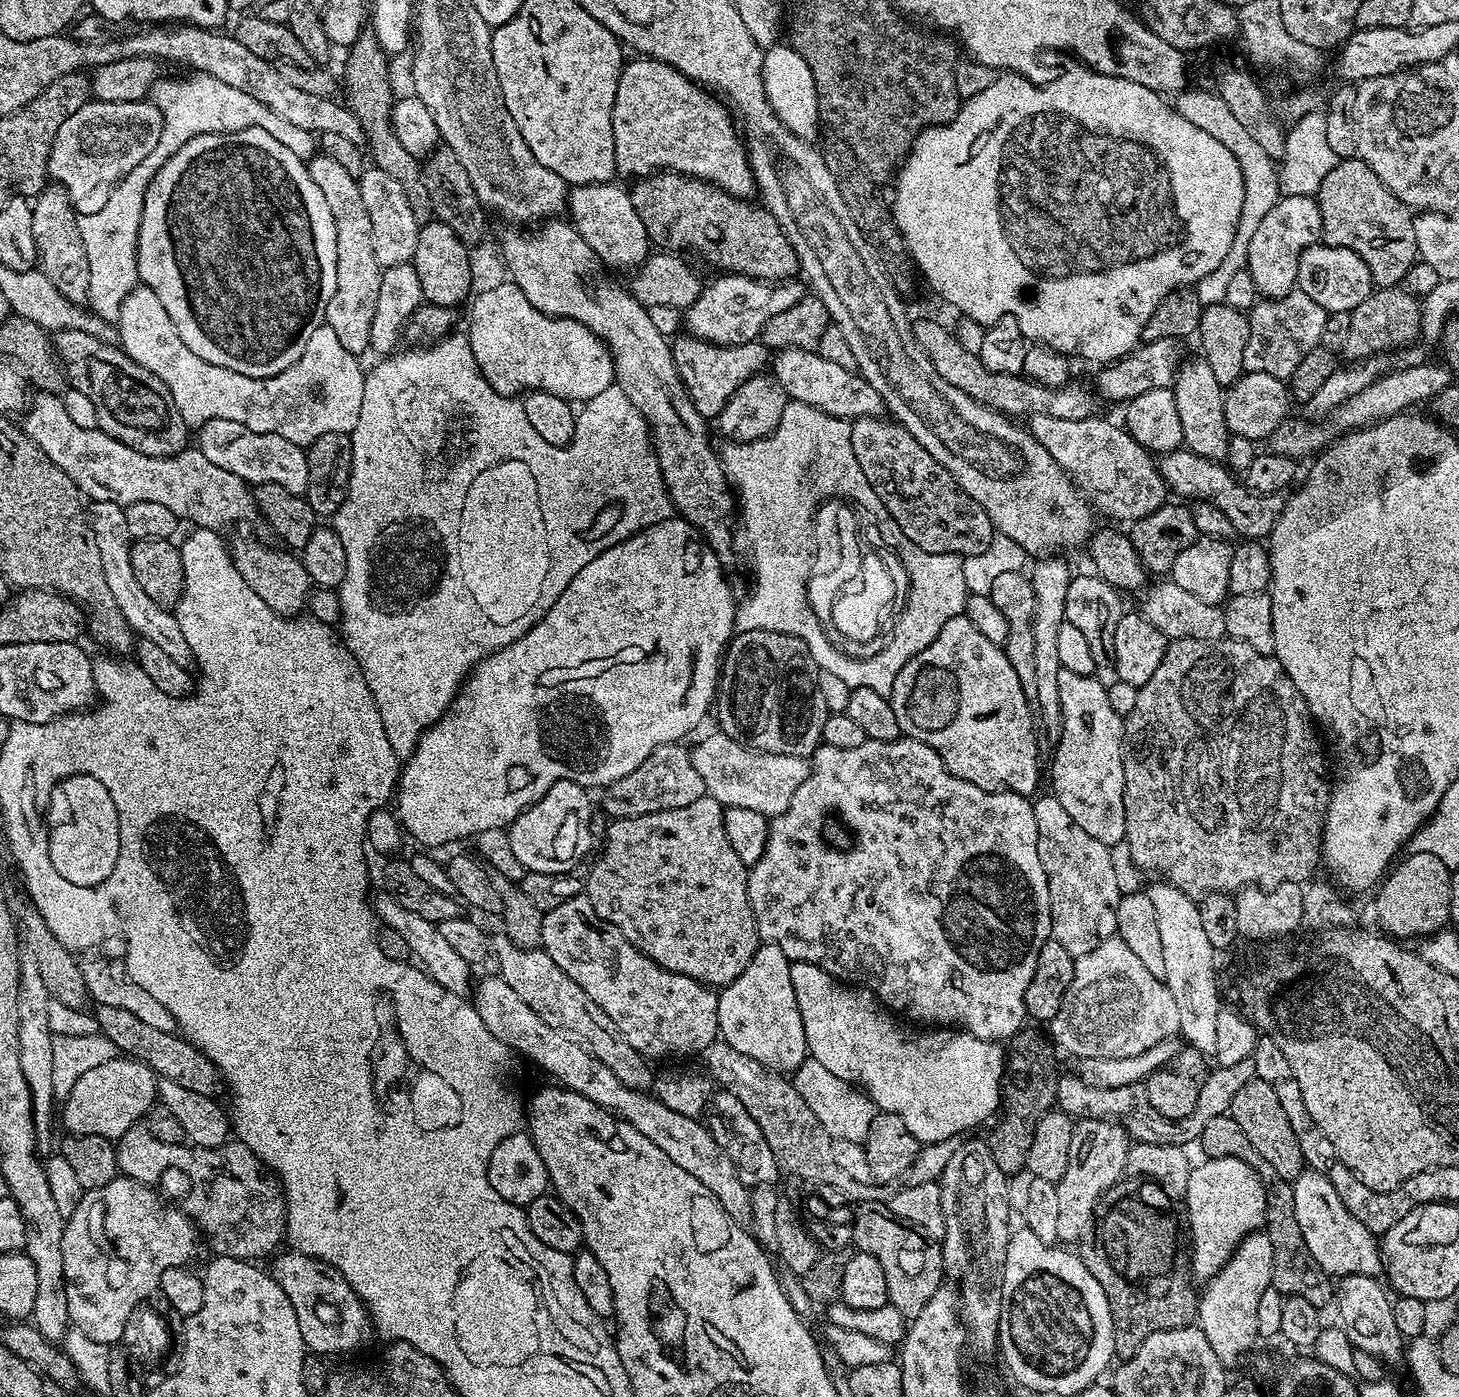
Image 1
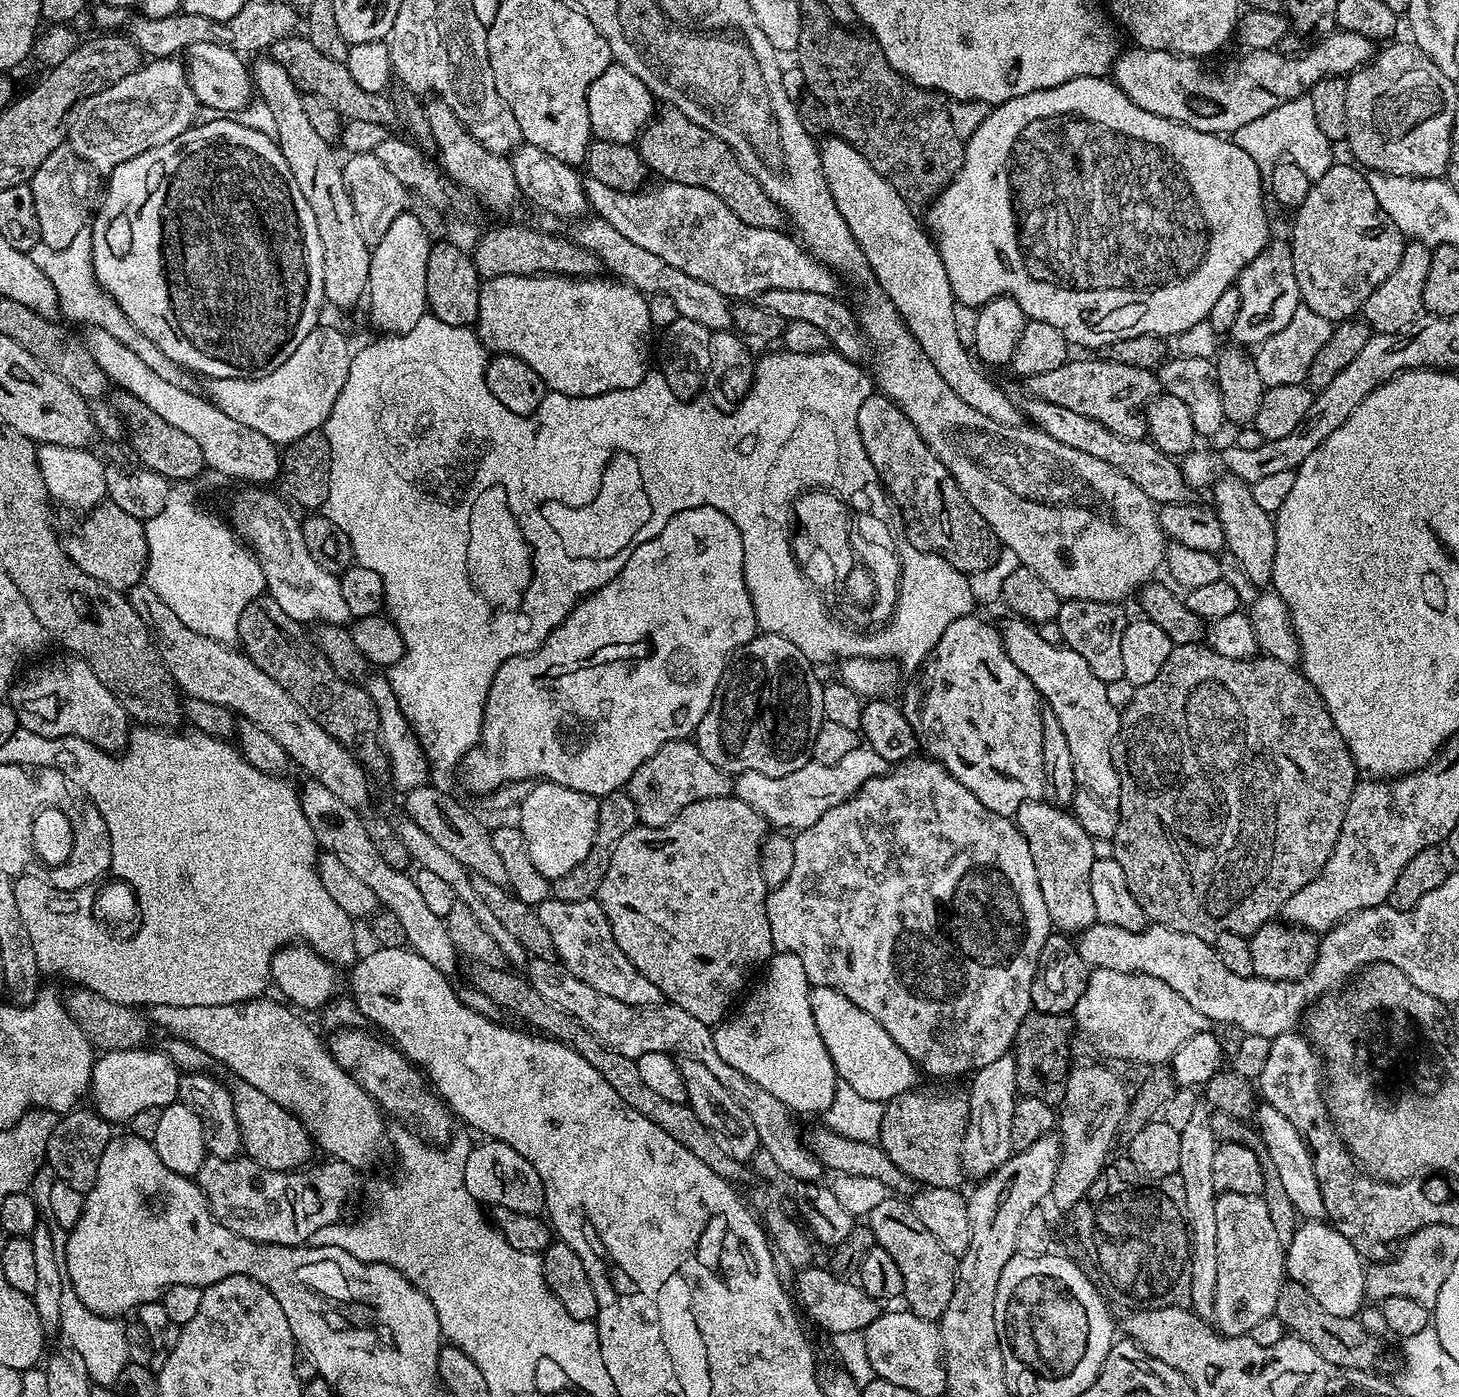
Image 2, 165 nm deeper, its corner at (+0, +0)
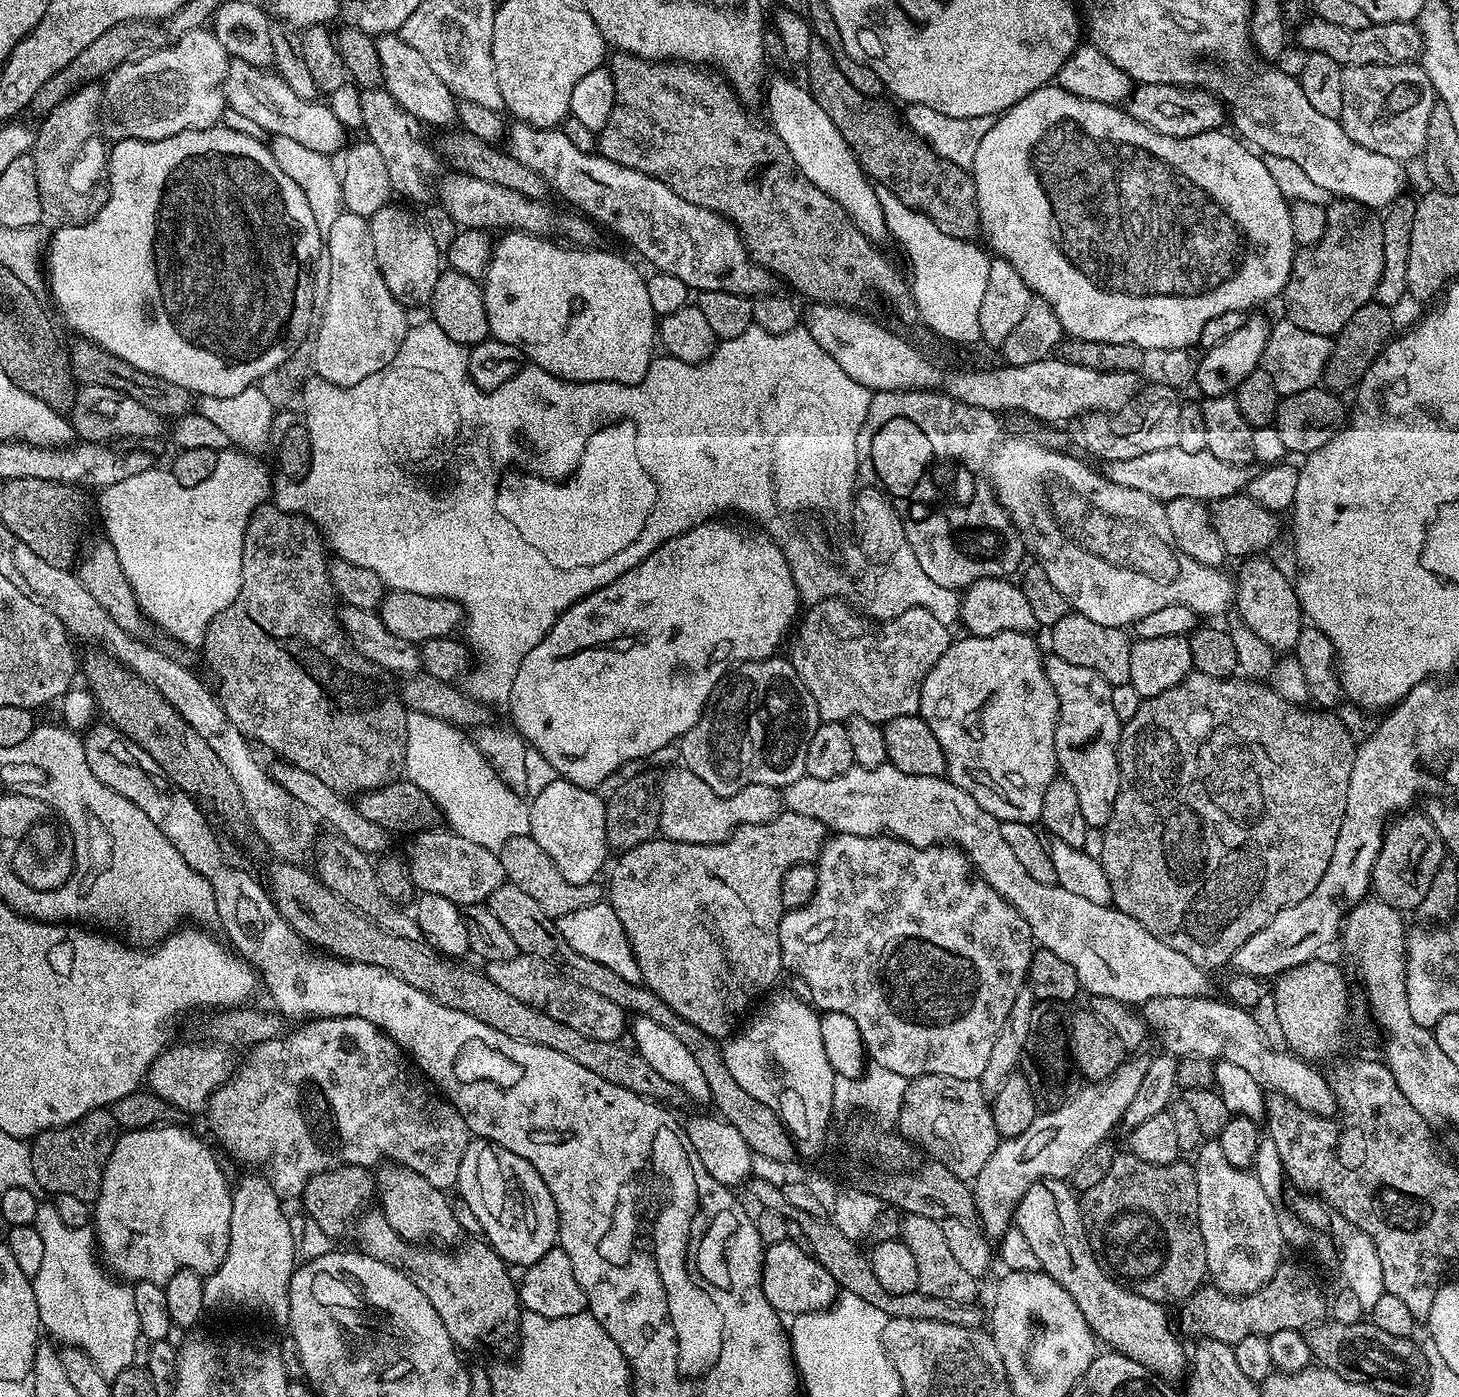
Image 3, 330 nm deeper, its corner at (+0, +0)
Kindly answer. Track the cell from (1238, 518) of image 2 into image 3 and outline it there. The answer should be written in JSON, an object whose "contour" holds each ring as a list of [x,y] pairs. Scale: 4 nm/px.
{"contour":[[[1253,554],[1247,559],[1243,561],[1244,564],[1240,568],[1240,580],[1238,576],[1238,583],[1235,585],[1234,588],[1234,608],[1235,611],[1240,611],[1240,616],[1238,616],[1239,621],[1243,623],[1249,630],[1253,631],[1254,634],[1258,636],[1262,640],[1262,642],[1266,642],[1266,644],[1273,649],[1276,654],[1288,654],[1295,649],[1296,643],[1298,642],[1298,634],[1300,633],[1302,627],[1302,613],[1300,611],[1300,599],[1298,598],[1298,594],[1296,593],[1293,581],[1291,579],[1288,580],[1284,577],[1284,572],[1282,569],[1279,568],[1278,565],[1275,564],[1272,560],[1267,560],[1269,557],[1264,554]]]}

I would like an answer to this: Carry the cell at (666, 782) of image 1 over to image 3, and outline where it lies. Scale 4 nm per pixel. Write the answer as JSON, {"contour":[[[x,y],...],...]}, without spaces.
{"contour":[[[677,766],[673,772],[662,776],[658,788],[660,795],[659,835],[666,840],[686,842],[687,844],[720,844],[729,840],[737,828],[748,824],[765,824],[782,811],[782,796],[777,789],[755,784],[746,786],[738,794],[720,796],[698,774],[690,769]]]}

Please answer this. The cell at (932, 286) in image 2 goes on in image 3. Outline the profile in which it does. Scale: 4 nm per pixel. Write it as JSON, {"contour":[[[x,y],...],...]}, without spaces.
{"contour":[[[784,76],[774,77],[769,84],[767,81],[766,96],[767,92],[768,114],[772,118],[772,120],[770,119],[770,127],[778,134],[778,138],[782,138],[786,150],[790,150],[790,158],[794,158],[800,173],[810,182],[814,182],[814,186],[818,186],[818,190],[830,194],[830,198],[834,198],[843,206],[848,211],[848,217],[864,231],[865,236],[876,238],[879,232],[883,233],[885,231],[884,211],[880,206],[880,196],[872,190],[873,185],[865,176],[864,169],[860,167],[855,153],[842,138],[840,131],[826,114],[826,110],[822,110],[822,106],[818,106],[818,102],[812,97],[812,93],[808,91],[807,87],[800,85],[799,88],[798,85],[787,80]]]}

